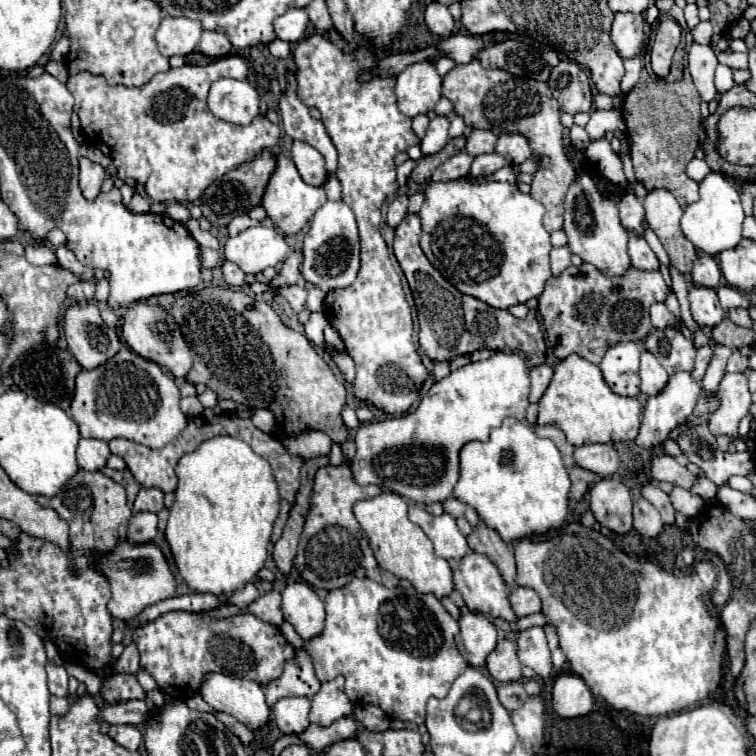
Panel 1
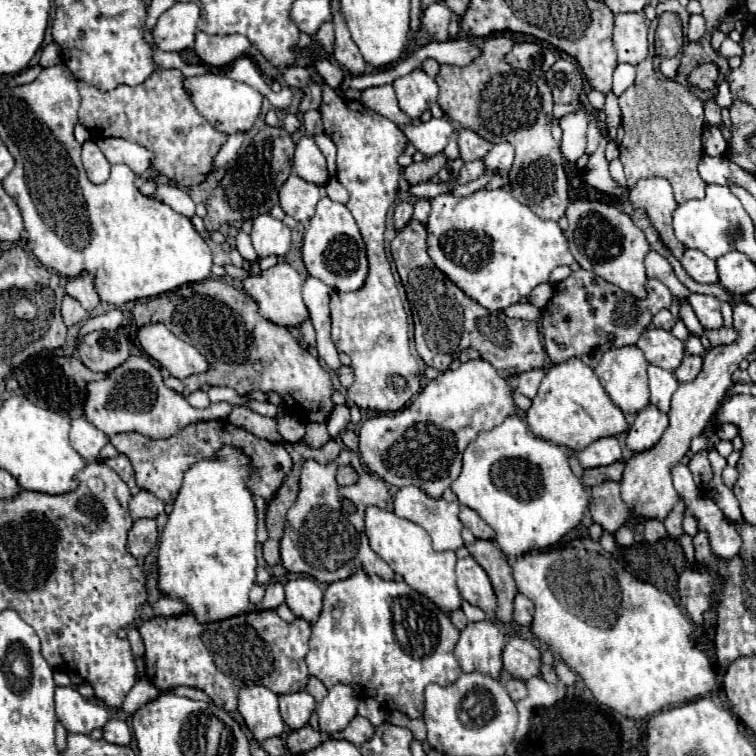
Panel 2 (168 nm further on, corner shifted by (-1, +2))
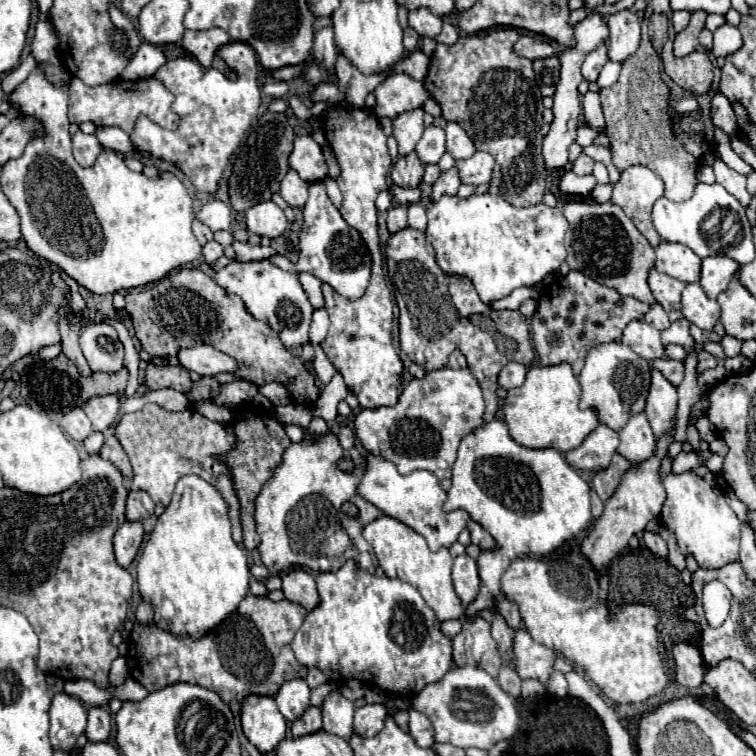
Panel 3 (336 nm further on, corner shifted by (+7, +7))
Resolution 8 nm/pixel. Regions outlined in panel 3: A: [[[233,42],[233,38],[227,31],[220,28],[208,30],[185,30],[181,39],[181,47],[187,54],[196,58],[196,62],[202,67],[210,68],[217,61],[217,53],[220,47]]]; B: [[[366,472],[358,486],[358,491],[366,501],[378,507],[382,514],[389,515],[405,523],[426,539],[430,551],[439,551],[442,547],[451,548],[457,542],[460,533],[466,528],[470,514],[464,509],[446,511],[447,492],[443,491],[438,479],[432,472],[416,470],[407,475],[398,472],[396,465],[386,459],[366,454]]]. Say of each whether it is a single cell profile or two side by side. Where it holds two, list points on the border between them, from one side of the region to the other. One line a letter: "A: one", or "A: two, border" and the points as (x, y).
A: one
B: one

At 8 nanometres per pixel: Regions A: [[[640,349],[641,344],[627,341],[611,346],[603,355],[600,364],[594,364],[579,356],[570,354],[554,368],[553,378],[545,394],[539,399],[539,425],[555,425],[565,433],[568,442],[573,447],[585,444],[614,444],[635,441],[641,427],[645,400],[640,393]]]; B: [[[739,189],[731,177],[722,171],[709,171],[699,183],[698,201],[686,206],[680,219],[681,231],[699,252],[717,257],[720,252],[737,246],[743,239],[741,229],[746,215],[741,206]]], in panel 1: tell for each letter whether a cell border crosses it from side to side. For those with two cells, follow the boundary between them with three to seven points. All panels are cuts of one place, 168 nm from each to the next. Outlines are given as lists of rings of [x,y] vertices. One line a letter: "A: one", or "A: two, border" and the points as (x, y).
A: two, border (598, 364), (604, 381), (617, 393), (640, 396)
B: one

